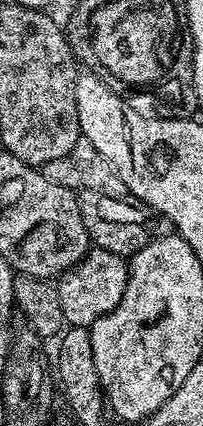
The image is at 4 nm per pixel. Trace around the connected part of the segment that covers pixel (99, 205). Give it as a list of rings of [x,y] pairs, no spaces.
[[[84,190],[78,195],[78,199],[81,220],[85,220],[88,239],[100,250],[130,256],[145,248],[145,244],[149,244],[154,238],[162,238],[163,235],[175,230],[173,220],[164,218],[163,215],[154,213],[131,200],[115,198],[99,190]]]

